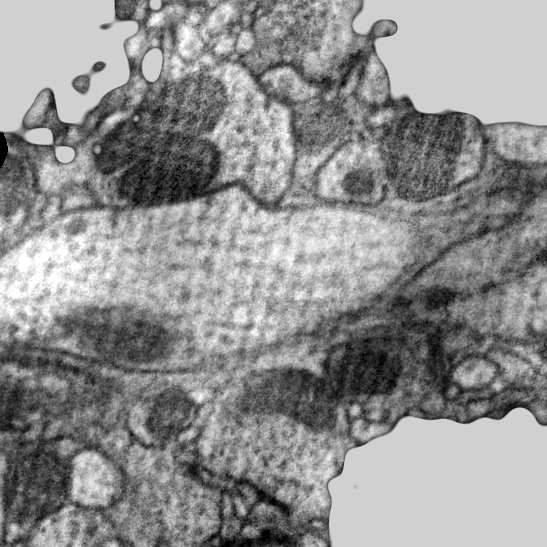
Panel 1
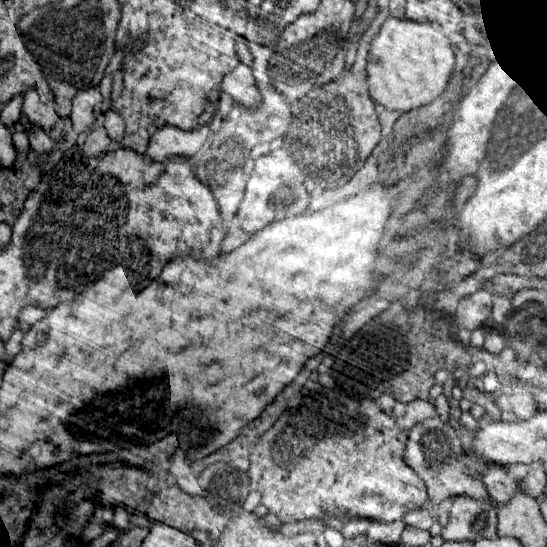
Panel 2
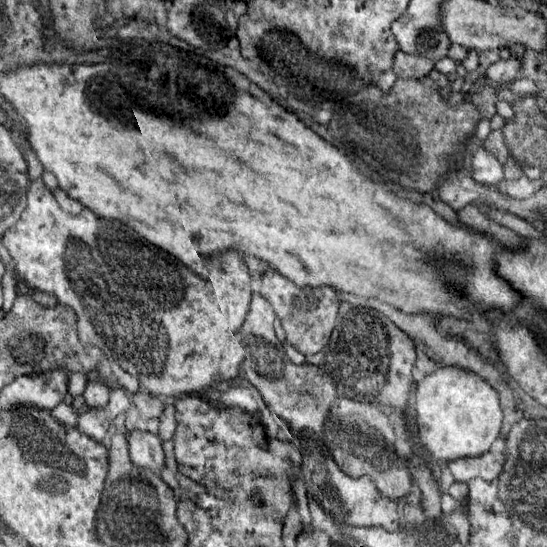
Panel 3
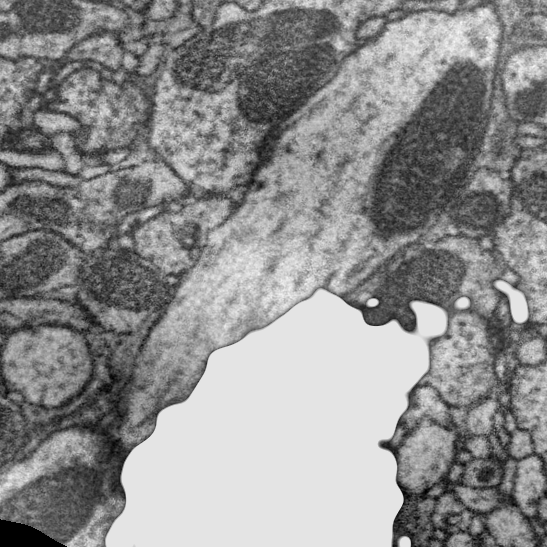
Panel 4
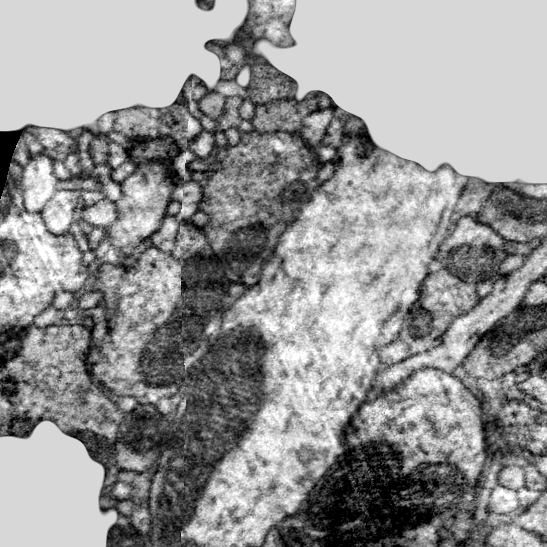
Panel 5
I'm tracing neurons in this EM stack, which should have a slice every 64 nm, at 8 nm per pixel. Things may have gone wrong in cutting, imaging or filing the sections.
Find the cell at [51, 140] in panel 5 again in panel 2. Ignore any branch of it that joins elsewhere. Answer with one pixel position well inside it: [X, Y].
[501, 485]

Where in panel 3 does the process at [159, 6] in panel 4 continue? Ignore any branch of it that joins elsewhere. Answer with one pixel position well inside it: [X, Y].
[96, 395]

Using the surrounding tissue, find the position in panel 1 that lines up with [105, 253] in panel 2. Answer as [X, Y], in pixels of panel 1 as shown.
[173, 183]

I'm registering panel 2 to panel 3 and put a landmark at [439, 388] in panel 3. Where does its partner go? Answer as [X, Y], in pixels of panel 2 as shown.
[398, 94]

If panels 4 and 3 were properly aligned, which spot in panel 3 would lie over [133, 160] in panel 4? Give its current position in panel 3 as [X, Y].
[253, 397]

